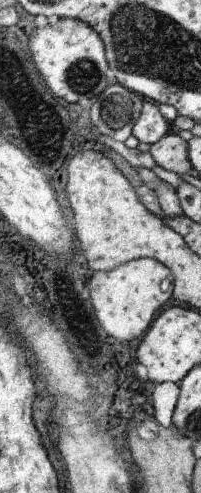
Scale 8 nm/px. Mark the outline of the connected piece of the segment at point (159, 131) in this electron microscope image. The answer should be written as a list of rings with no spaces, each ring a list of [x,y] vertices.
[[[143,99],[142,111],[137,124],[133,127],[132,135],[139,142],[153,144],[161,140],[167,134],[167,130],[169,130],[169,123],[159,112],[158,104],[149,99]]]

